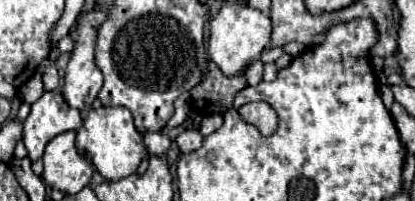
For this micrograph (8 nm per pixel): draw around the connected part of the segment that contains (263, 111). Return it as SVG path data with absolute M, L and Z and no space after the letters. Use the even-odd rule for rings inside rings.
M250 102L239 109L241 117L253 124L263 136L270 136L277 130L278 117L266 102Z

